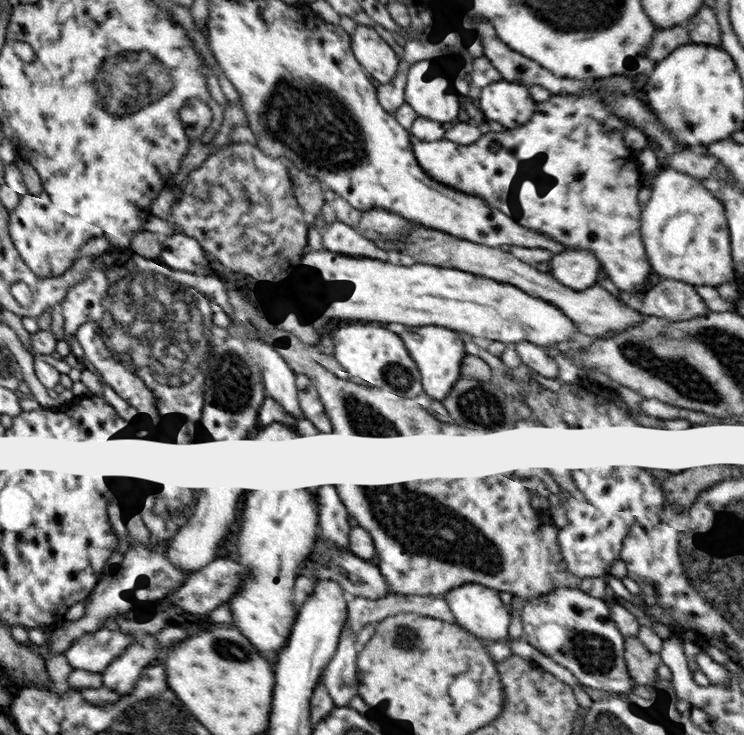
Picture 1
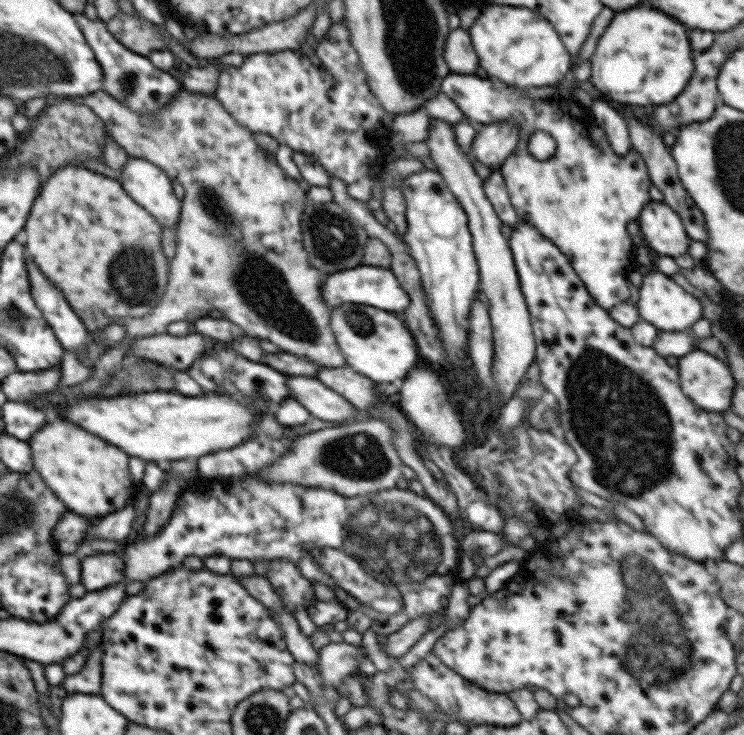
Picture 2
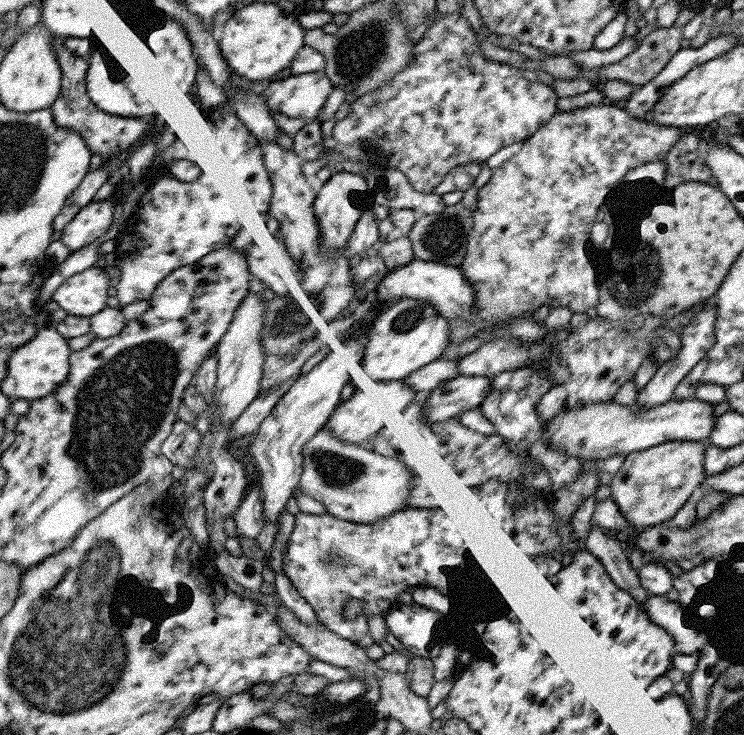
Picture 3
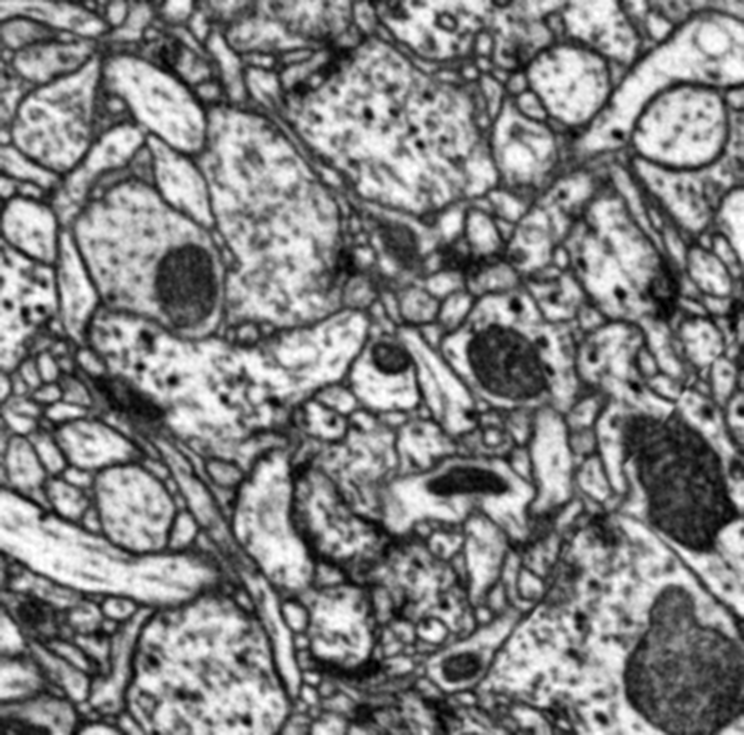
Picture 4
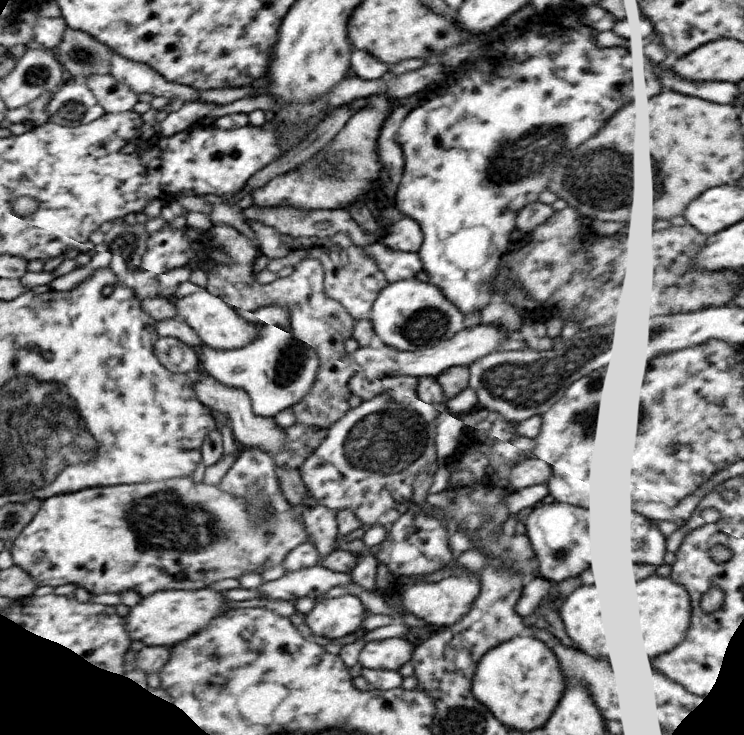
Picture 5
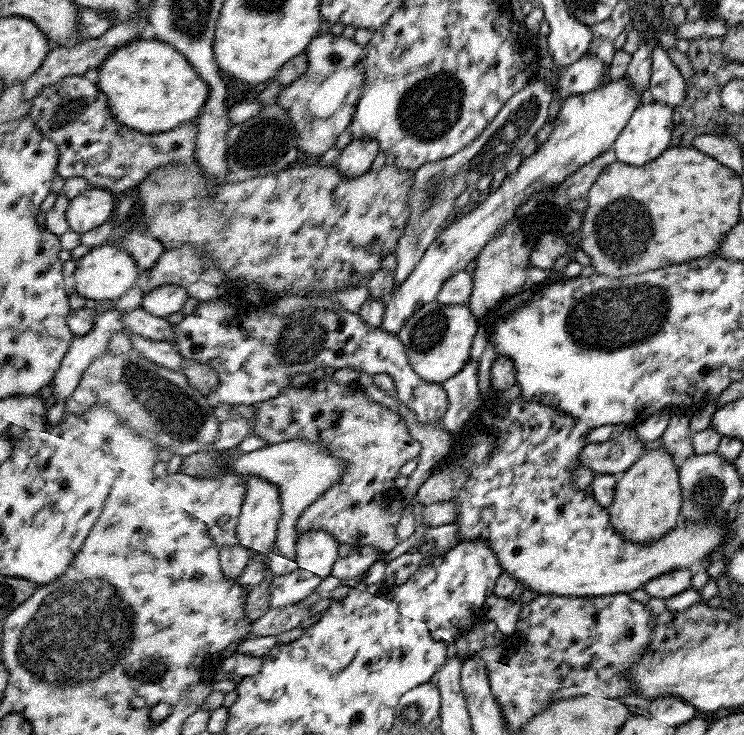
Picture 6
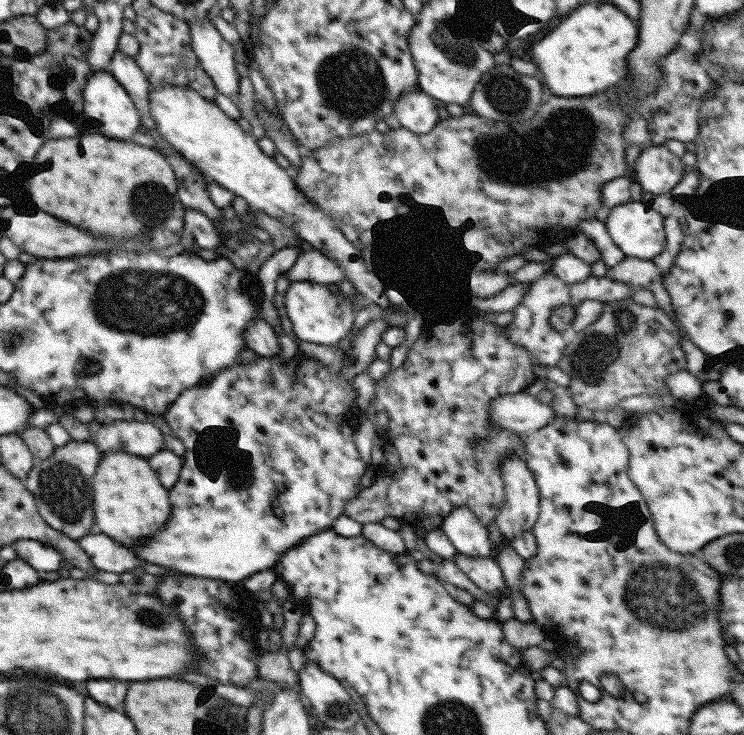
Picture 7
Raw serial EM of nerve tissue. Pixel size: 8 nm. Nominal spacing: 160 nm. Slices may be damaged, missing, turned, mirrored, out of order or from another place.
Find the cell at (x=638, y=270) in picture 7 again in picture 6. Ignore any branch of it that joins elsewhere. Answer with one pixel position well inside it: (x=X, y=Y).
(x=149, y=326)

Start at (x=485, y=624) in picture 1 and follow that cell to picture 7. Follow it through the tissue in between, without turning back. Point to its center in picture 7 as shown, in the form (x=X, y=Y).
(x=107, y=104)

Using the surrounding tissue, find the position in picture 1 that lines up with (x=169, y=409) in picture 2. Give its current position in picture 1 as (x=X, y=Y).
(x=284, y=599)

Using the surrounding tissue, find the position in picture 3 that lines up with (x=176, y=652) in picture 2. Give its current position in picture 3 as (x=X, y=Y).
(x=546, y=689)

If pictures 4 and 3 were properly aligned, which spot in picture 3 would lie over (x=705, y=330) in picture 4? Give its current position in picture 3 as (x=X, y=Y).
(x=85, y=273)

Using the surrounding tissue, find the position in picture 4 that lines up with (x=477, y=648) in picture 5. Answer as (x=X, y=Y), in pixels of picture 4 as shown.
(x=660, y=185)

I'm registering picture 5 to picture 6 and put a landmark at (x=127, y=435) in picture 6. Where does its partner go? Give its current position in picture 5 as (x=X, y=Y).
(x=212, y=526)

